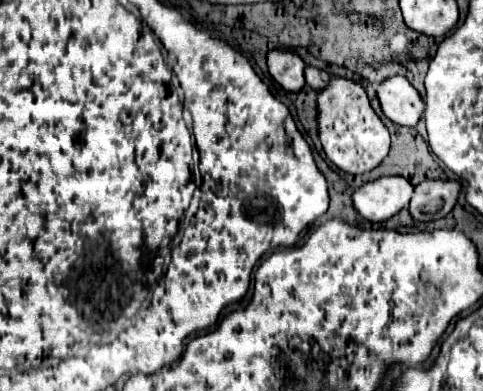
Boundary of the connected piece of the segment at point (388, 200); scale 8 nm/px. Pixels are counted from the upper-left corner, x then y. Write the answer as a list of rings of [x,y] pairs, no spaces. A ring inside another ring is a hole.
[[[382,176],[362,184],[352,194],[356,212],[370,222],[384,222],[398,214],[414,192],[414,186],[402,176]]]

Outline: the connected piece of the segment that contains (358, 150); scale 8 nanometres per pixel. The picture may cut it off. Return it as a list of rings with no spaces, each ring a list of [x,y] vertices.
[[[330,76],[330,82],[316,92],[318,136],[326,156],[344,172],[364,174],[374,170],[390,150],[390,134],[370,106],[364,88],[352,78]]]

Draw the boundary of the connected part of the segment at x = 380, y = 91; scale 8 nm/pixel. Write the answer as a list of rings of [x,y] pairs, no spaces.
[[[392,76],[392,78],[378,82],[376,94],[380,100],[382,112],[392,122],[400,126],[418,124],[422,110],[424,110],[424,102],[420,94],[416,92],[416,88],[404,76]]]

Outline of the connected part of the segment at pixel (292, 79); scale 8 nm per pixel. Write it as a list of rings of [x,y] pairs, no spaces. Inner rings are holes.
[[[270,50],[268,52],[268,72],[270,76],[288,92],[298,92],[304,88],[304,62],[292,50]]]

